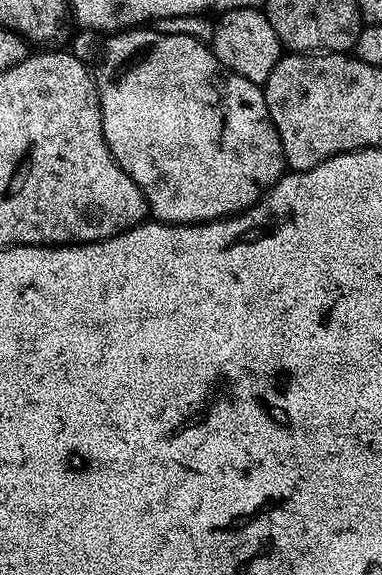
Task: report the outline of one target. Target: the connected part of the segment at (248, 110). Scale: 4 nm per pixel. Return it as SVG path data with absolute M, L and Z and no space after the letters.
M133 28L113 33L105 38L108 39L104 42L104 51L101 52L96 66L94 65L96 89L100 91L104 139L114 160L131 176L134 184L138 184L138 188L143 192L151 217L165 224L199 224L243 214L245 210L255 206L286 170L284 149L278 132L274 128L274 120L266 108L263 89L257 83L226 69L205 43L185 34L163 34L154 28Z

